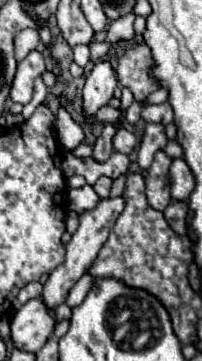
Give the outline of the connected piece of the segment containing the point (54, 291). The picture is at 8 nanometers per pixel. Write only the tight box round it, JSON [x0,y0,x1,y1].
[41,196,125,310]

